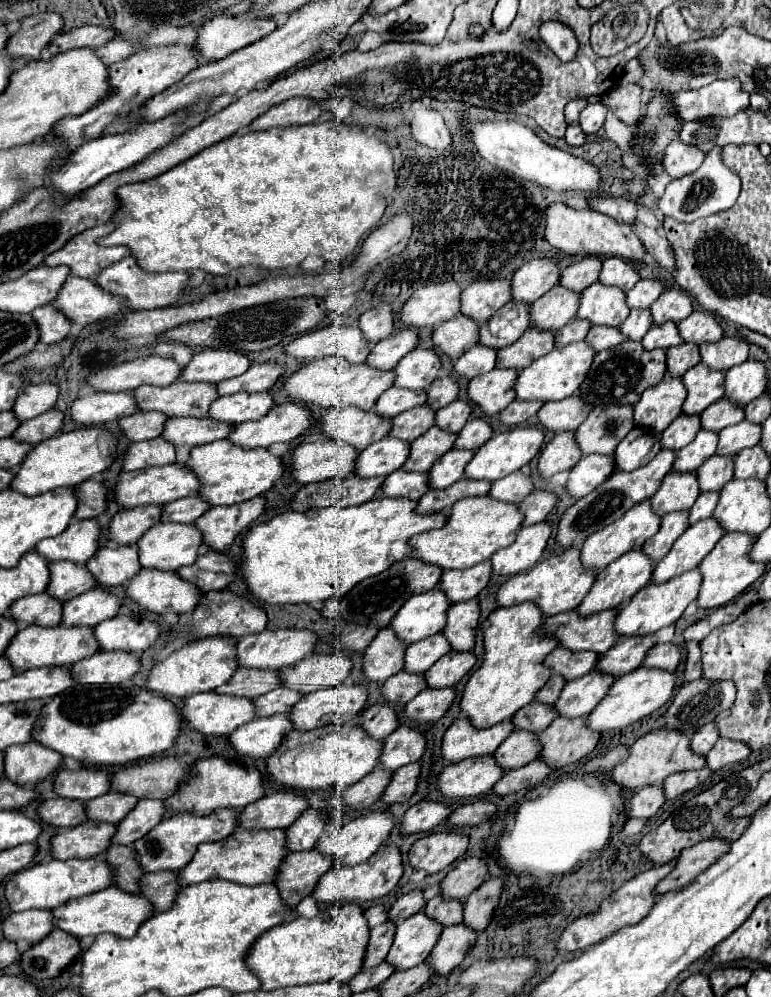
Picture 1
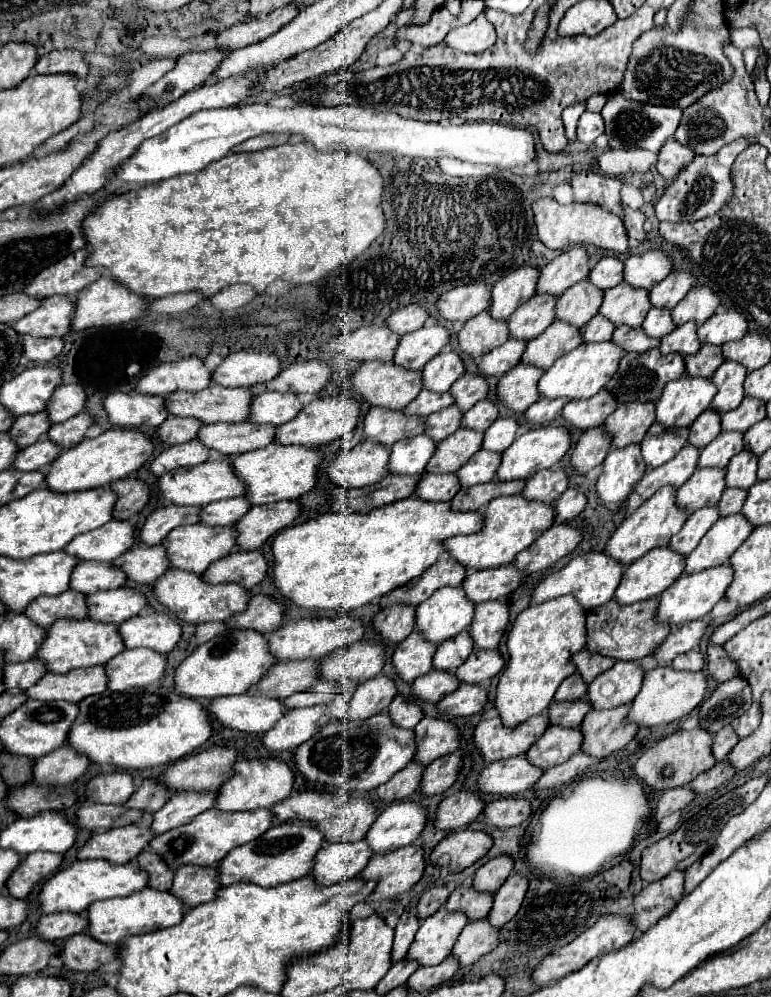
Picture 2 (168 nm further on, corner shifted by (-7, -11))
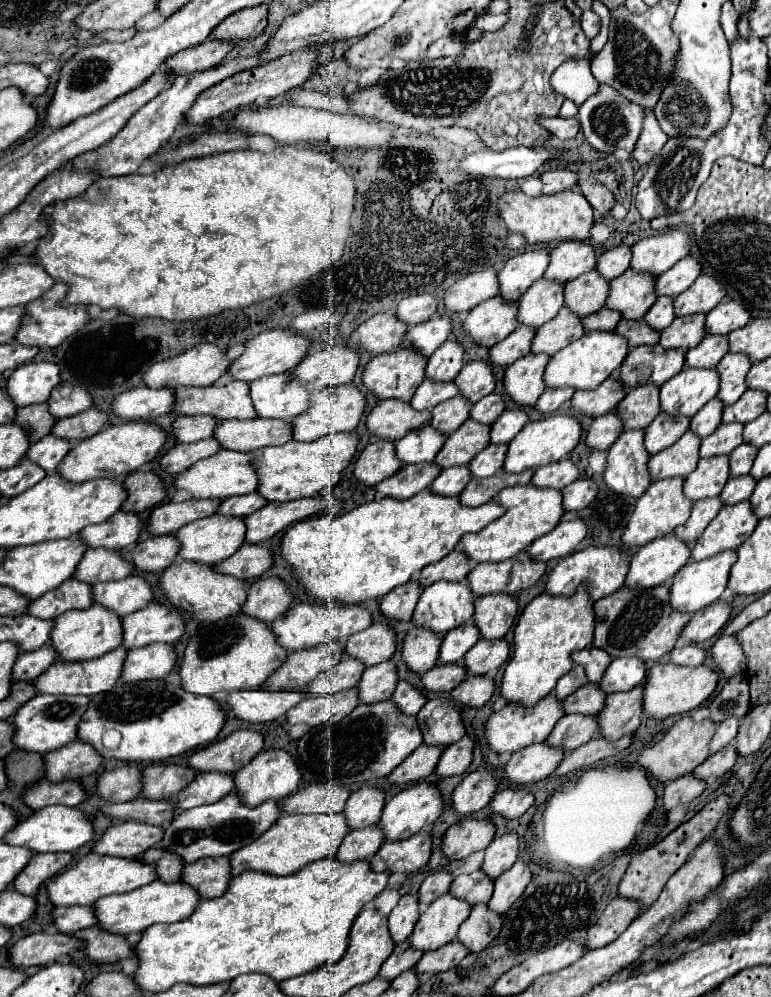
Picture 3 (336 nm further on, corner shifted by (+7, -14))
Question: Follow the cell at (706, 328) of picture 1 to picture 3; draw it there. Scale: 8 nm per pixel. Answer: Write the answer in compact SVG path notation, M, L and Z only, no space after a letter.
M722 301L706 315L706 335L728 335L750 321L750 313L734 301Z

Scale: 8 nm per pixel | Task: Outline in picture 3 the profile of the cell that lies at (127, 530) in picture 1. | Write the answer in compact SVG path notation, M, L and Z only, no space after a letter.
M190 499L184 503L164 503L152 509L148 517L150 535L172 535L186 523L214 515L220 499Z

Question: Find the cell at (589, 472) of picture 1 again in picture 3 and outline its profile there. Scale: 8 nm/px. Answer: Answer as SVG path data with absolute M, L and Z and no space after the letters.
M624 431L608 449L604 483L618 495L640 497L650 485L646 471L650 455L644 451L644 431Z

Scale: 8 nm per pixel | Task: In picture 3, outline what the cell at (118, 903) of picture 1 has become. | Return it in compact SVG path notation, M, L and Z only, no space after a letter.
M152 881L144 887L138 887L130 893L124 895L108 895L104 899L98 899L94 903L94 915L98 919L98 925L102 931L110 931L114 935L130 935L130 933L140 933L150 925L156 923L178 923L192 915L194 907L198 905L200 897L192 887L186 887L184 883L162 883L162 881Z

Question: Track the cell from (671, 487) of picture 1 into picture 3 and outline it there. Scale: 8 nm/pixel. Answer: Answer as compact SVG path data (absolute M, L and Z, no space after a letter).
M722 455L714 459L700 459L698 467L684 479L684 495L692 503L718 497L728 477L728 457Z

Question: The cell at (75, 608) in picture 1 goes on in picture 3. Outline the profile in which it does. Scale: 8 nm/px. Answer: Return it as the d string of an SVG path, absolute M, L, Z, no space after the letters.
M126 577L122 581L96 583L92 587L92 601L114 611L118 617L130 615L146 607L150 599L152 599L152 589L140 577Z

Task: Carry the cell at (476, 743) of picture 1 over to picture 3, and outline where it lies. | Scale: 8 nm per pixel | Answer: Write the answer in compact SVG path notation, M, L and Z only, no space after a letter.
M550 693L546 695L544 699L540 699L540 703L536 707L530 707L530 709L524 709L524 707L504 707L496 713L492 713L484 725L484 735L486 735L486 741L488 741L488 747L494 751L494 753L514 753L514 751L520 751L532 743L542 743L552 727L556 725L556 721L564 715L564 709L562 709L562 703Z

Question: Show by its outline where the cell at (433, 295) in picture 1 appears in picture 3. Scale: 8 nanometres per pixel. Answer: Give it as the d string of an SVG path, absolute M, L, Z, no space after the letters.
M484 269L480 273L466 275L448 287L444 295L444 307L448 313L468 313L482 301L498 295L498 279L494 269Z

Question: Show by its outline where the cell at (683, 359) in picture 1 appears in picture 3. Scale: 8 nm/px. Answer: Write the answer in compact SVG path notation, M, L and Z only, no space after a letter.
M706 335L700 345L686 351L684 365L686 367L700 367L700 369L714 369L716 363L728 353L728 339L724 335Z

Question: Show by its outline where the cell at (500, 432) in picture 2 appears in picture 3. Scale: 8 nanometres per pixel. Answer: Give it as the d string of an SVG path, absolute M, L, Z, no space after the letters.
M520 409L504 411L492 425L490 425L490 443L510 443L514 435L528 423L528 415Z

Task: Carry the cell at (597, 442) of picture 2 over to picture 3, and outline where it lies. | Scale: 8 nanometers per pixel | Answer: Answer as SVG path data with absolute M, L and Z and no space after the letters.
M614 411L596 417L586 433L586 449L590 451L606 451L622 433L622 421L614 415Z

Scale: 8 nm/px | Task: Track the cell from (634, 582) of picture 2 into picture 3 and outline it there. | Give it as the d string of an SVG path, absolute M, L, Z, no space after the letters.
M664 535L640 547L632 559L624 581L626 589L650 589L668 583L680 567L688 563L690 547L674 535Z

